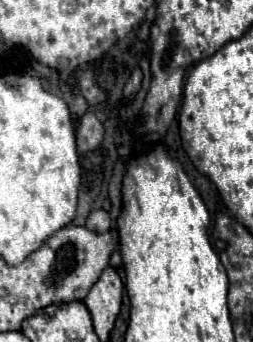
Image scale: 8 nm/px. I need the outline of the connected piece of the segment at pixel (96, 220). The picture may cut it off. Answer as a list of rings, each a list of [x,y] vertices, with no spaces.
[[[93,210],[87,218],[87,228],[103,234],[103,232],[109,232],[113,228],[113,220],[105,210]]]

